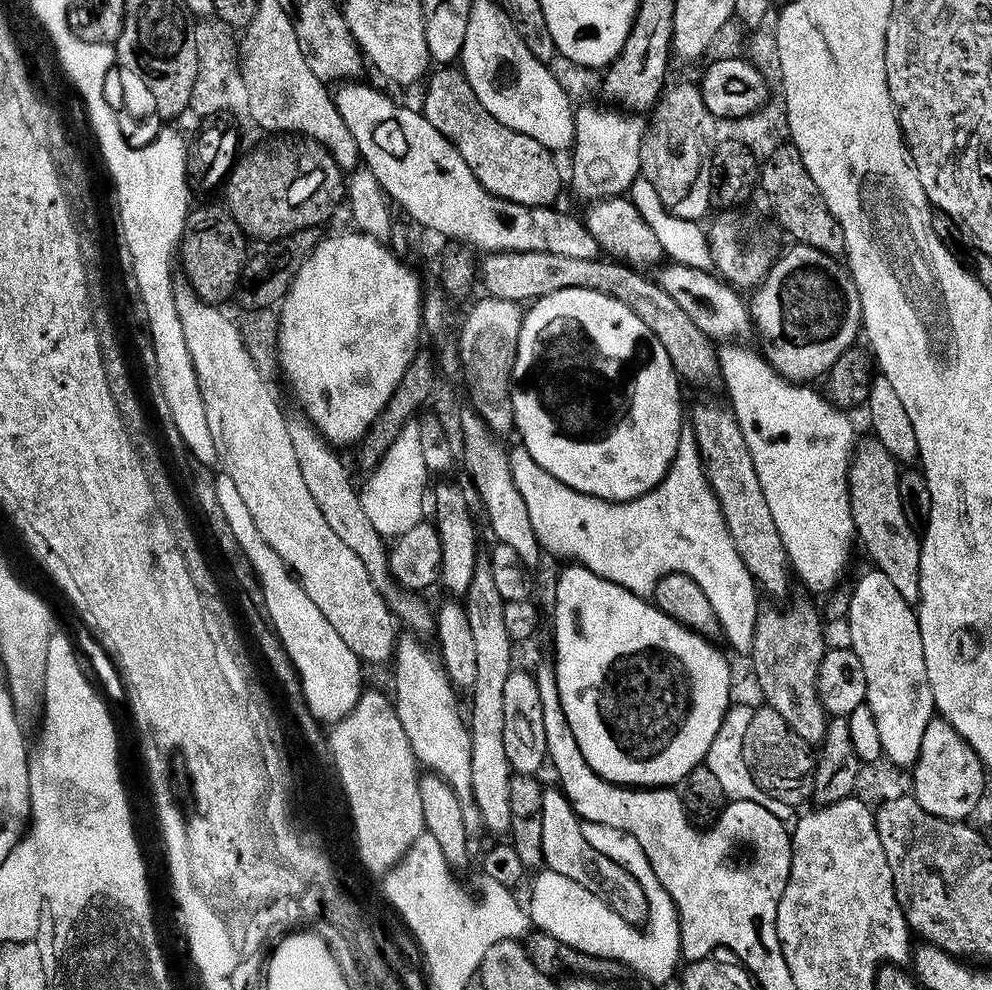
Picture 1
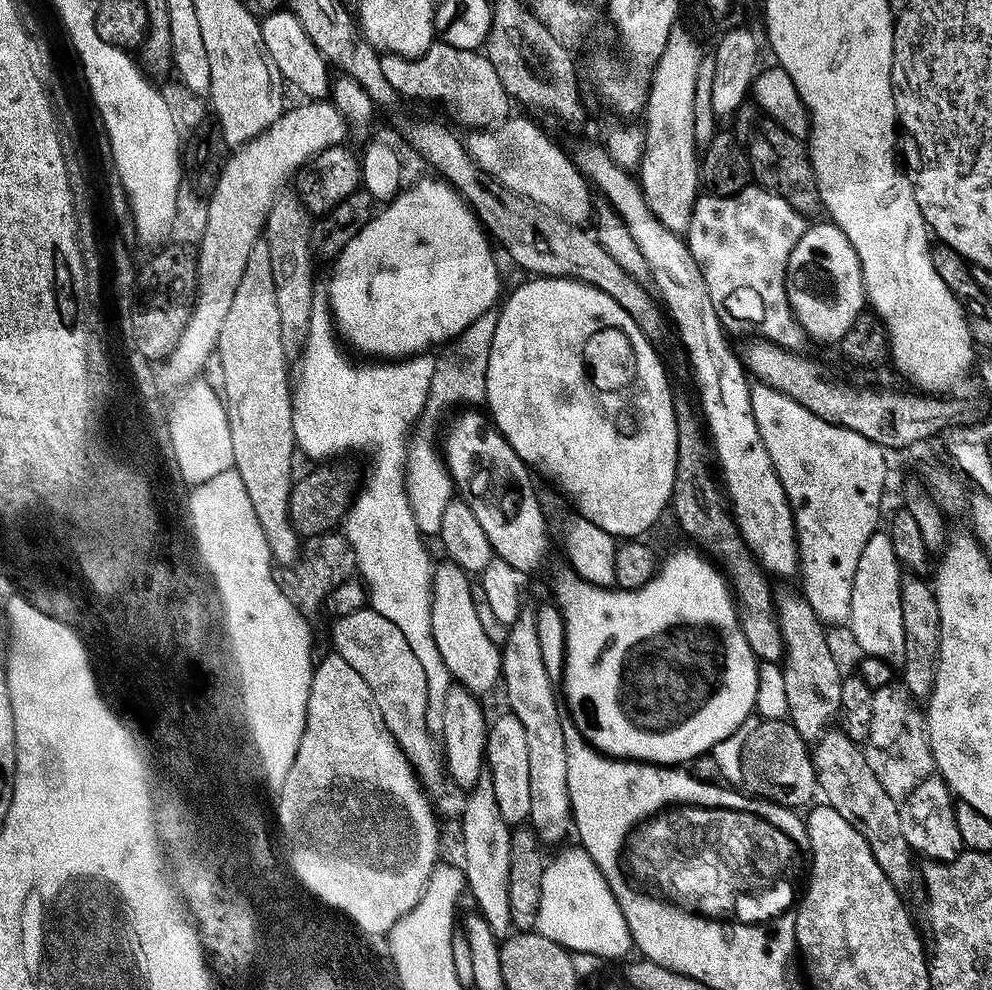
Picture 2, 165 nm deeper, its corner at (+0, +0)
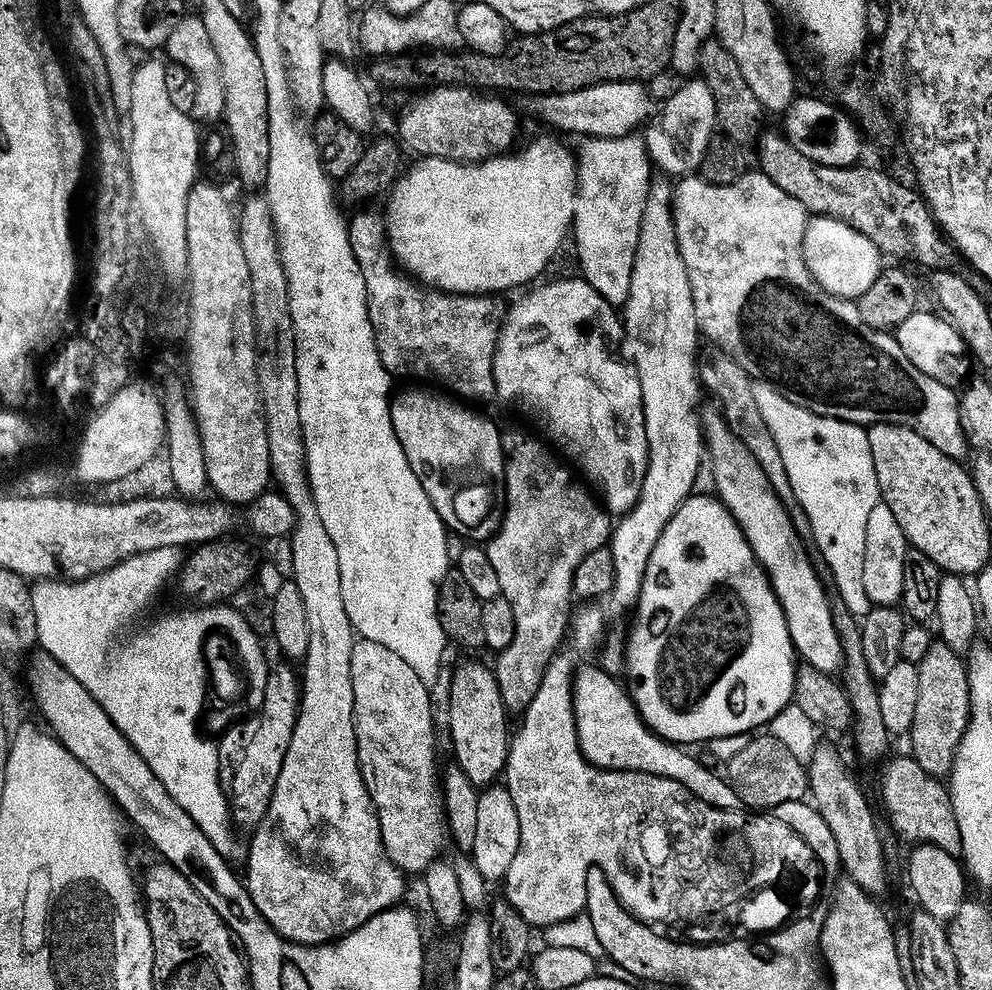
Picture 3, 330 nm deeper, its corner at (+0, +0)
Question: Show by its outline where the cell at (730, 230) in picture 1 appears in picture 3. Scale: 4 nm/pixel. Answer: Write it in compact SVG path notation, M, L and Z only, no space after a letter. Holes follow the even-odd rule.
M749 170L745 176L738 178L738 182L733 184L712 184L709 180L696 174L681 179L674 190L672 221L676 226L678 250L688 275L697 329L703 335L705 332L720 347L717 349L721 353L731 356L733 360L743 362L753 373L764 371L763 379L767 383L787 393L790 402L802 406L814 414L832 416L836 420L845 420L861 426L876 423L902 424L910 430L916 431L922 438L936 446L942 454L953 458L962 457L960 455L964 451L966 451L965 453L969 451L970 441L960 419L957 393L952 393L955 391L941 380L930 378L930 374L922 374L922 370L918 370L918 366L914 366L914 362L910 362L910 358L906 358L906 354L902 354L896 337L891 331L879 332L877 328L866 326L866 322L862 322L862 314L858 314L855 299L832 296L829 292L823 292L816 285L816 280L808 273L808 267L804 265L804 235L809 219L810 214L804 209L802 202L798 202L798 198L790 198L790 194L786 194L786 190L774 186L774 182L770 182L770 178L759 170Z

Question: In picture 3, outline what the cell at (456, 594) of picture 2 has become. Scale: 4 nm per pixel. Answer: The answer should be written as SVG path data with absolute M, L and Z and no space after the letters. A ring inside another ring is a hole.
M464 664L452 676L452 685L448 688L448 736L452 739L454 762L477 786L488 786L503 773L504 763L508 761L508 745L510 743L509 713L502 702L502 694L498 690L496 673L484 664Z

